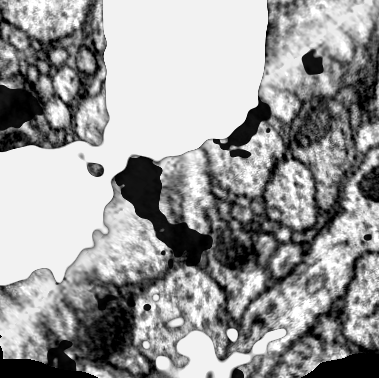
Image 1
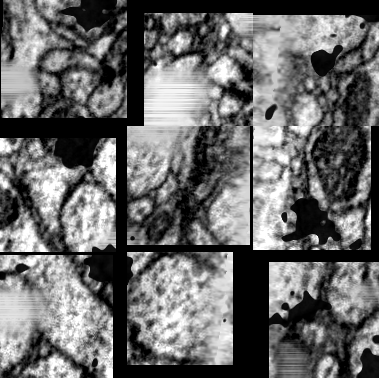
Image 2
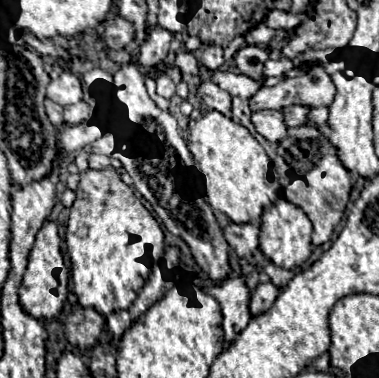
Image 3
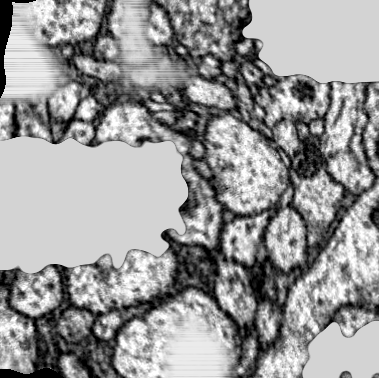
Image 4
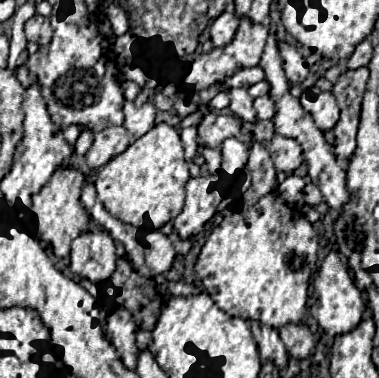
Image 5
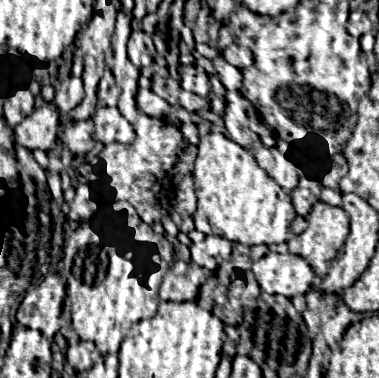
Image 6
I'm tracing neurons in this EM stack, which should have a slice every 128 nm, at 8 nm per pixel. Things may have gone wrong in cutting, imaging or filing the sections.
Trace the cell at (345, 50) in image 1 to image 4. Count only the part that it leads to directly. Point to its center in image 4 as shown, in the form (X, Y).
(305, 95)

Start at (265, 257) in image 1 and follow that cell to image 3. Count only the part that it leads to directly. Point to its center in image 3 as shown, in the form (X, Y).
(235, 299)

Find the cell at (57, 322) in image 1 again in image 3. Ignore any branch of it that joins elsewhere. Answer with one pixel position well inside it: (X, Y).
(74, 375)

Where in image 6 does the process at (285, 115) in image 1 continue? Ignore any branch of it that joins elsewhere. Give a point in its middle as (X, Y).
(275, 163)

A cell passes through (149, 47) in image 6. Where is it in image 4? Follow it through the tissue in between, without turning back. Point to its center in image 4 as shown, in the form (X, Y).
(159, 31)

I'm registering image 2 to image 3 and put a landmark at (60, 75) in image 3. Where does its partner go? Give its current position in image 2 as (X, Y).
(316, 103)

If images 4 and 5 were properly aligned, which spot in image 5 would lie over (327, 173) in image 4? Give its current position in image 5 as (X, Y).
(47, 172)

